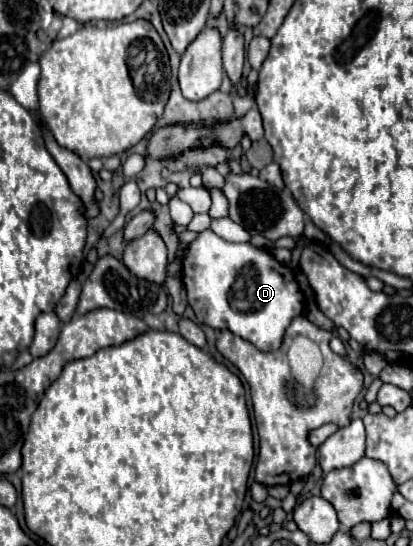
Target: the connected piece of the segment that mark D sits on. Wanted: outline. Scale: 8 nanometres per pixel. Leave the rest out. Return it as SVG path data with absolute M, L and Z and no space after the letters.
M212 230L200 232L198 238L188 246L182 280L188 292L188 304L192 306L200 324L210 326L214 330L230 330L232 334L252 342L262 352L272 352L280 348L286 328L290 326L292 318L296 318L304 308L302 292L288 266L280 264L268 250L254 248L248 242L246 244L226 242Z

